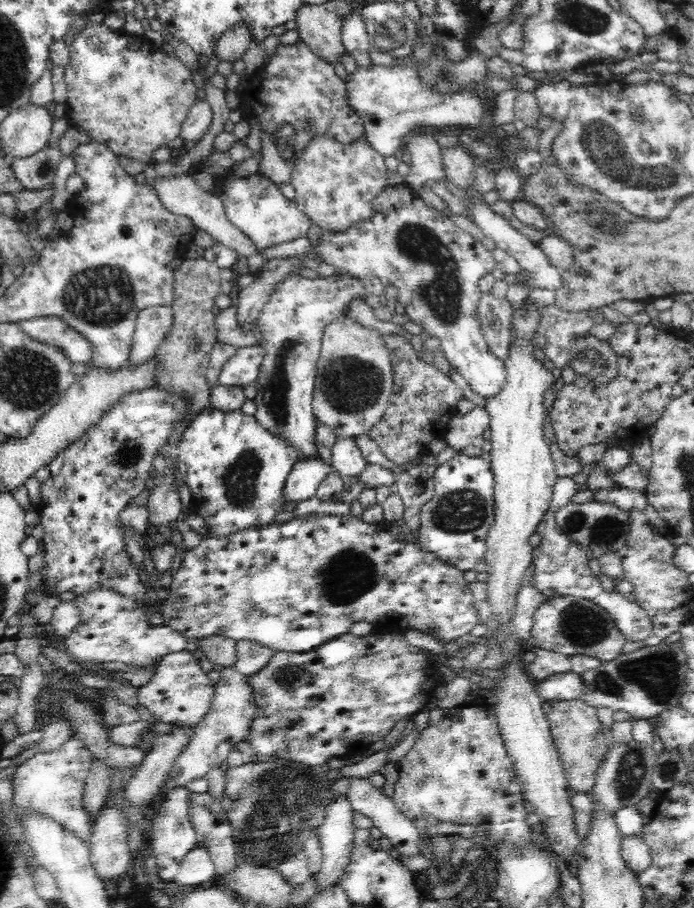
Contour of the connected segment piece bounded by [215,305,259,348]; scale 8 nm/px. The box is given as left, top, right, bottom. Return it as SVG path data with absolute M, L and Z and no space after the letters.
M230 305L227 309L220 310L215 316L215 324L218 330L218 342L232 344L236 348L242 346L258 346L259 340L255 332L245 332L240 327L237 317L237 306Z

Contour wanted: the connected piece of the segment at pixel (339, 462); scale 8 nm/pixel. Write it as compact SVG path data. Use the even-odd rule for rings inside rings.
M336 437L331 455L331 466L342 476L358 476L368 467L368 462L358 449L355 437L349 439Z

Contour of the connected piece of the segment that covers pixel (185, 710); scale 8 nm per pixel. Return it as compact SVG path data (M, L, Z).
M187 649L162 657L148 684L140 687L137 692L137 701L141 706L148 708L151 722L195 727L208 714L214 698L215 684L202 670L199 661L200 656Z

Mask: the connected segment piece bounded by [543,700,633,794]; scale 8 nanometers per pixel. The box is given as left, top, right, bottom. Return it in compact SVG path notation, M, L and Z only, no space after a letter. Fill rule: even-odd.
M582 700L546 701L543 703L543 711L546 713L553 741L566 773L567 786L572 793L590 794L593 790L598 767L602 764L610 746L618 742L633 740L632 719L616 721L612 726L609 726L609 731L605 732L596 708L586 705Z

